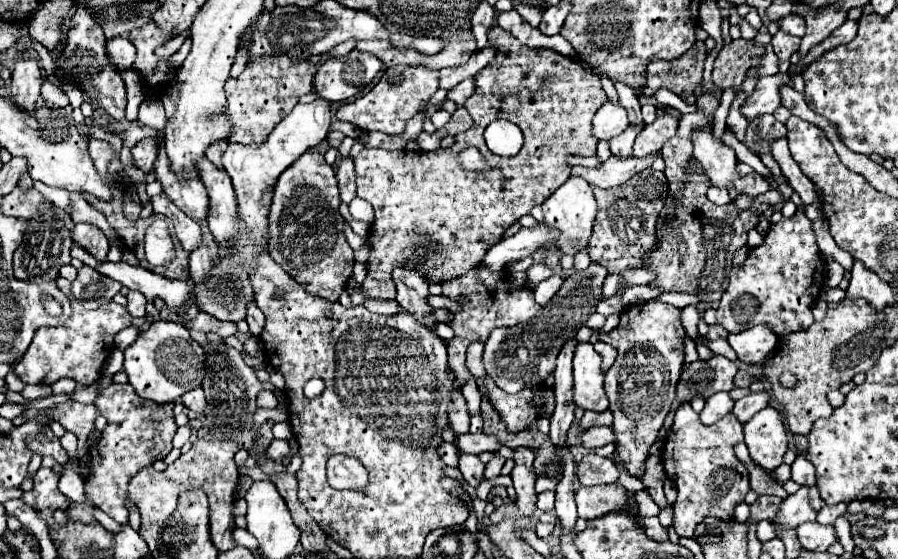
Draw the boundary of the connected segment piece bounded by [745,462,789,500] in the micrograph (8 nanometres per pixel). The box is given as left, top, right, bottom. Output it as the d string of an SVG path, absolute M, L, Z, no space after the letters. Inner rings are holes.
M749 462L745 464L747 472L749 472L749 484L751 484L751 490L755 490L759 496L761 494L769 494L769 496L779 496L781 500L785 500L789 494L785 492L783 486L779 486L763 468L759 468L757 464Z

